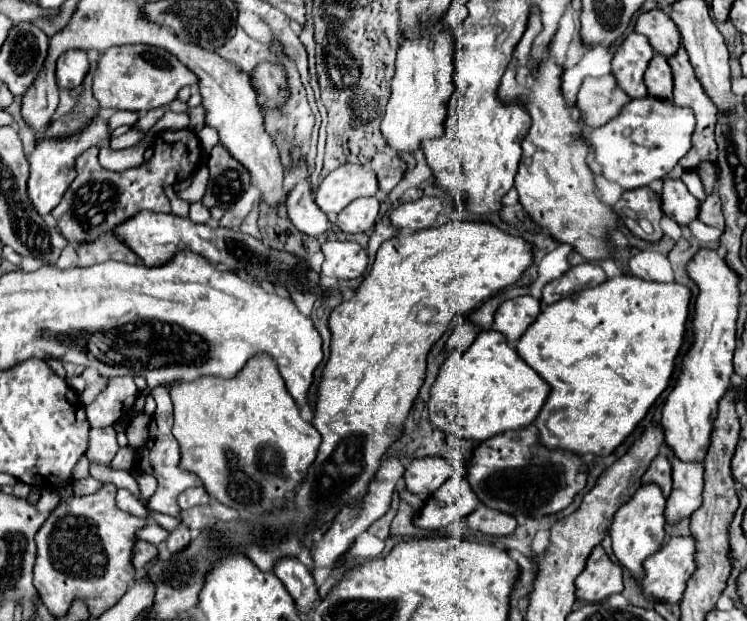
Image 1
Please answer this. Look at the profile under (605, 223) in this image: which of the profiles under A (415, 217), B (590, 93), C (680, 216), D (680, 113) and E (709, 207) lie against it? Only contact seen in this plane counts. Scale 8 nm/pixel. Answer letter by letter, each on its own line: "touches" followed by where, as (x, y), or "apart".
A: apart
B: touches (579, 119)
C: apart
D: touches (588, 143)
E: apart

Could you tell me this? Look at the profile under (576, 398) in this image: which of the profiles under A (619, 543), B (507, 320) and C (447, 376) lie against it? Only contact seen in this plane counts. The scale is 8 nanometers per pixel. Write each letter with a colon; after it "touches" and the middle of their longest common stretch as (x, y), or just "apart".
A: apart
B: touches (529, 327)
C: touches (539, 376)

